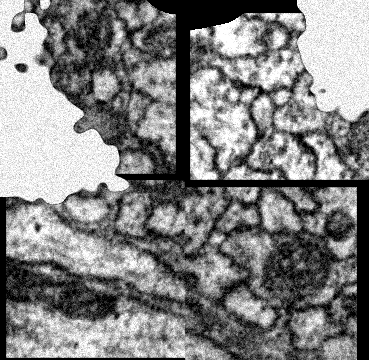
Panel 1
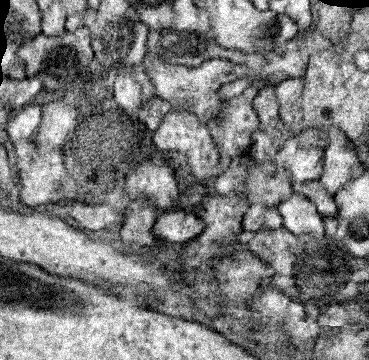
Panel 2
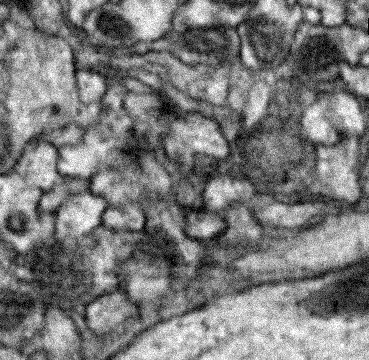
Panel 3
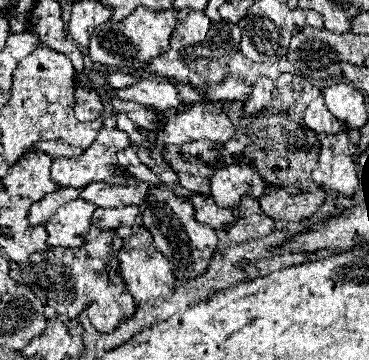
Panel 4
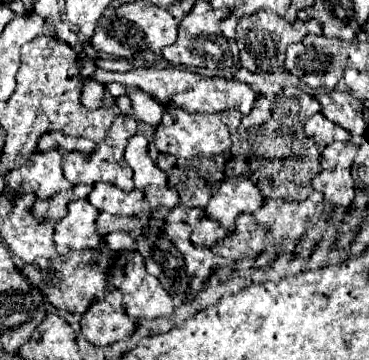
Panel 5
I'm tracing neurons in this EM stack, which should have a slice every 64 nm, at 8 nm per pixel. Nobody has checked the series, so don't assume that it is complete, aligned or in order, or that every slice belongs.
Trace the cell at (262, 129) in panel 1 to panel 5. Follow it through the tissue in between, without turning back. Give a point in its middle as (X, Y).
(107, 164)

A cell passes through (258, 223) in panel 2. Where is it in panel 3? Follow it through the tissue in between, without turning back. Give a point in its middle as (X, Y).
(132, 218)

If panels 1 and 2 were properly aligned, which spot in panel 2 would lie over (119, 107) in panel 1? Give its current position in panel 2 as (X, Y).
(139, 113)

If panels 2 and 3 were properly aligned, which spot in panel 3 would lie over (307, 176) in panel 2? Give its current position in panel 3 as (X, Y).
(72, 170)

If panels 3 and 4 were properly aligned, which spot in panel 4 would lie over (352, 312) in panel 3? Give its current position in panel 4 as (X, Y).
(350, 291)

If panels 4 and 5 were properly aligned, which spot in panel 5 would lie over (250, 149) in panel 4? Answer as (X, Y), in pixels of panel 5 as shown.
(247, 158)

